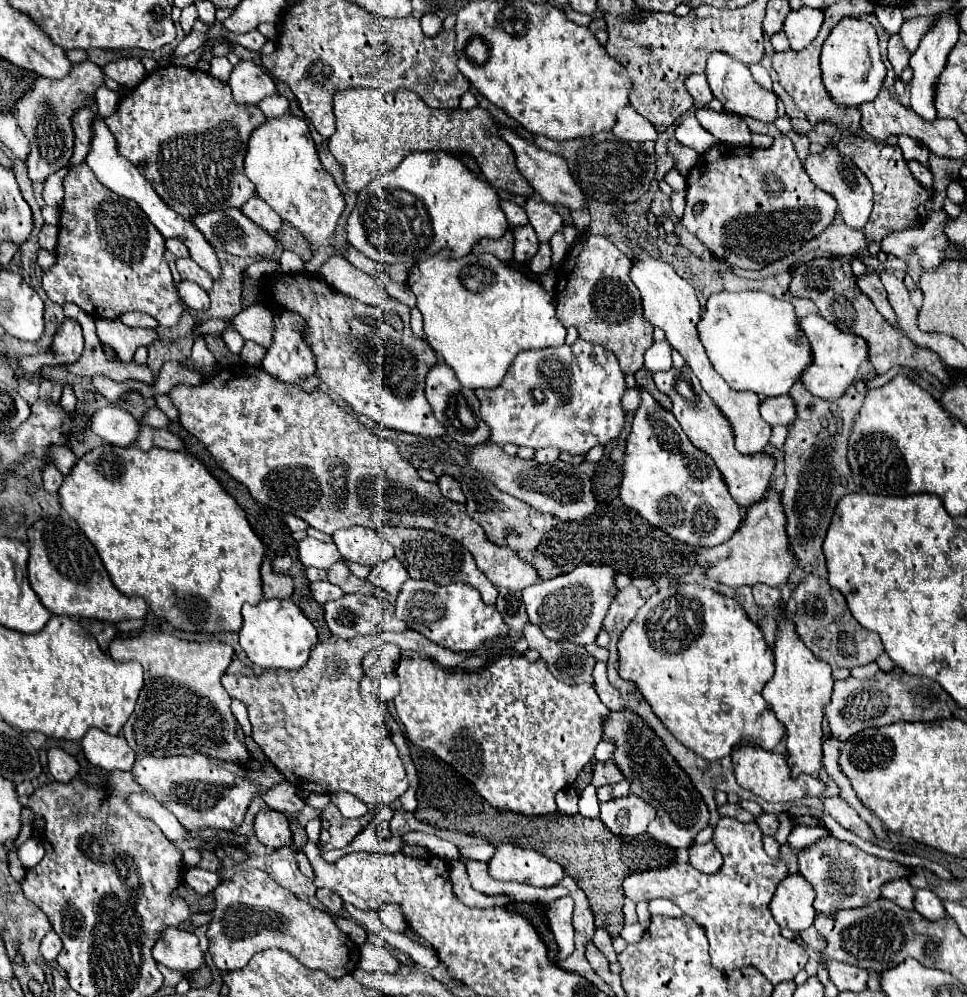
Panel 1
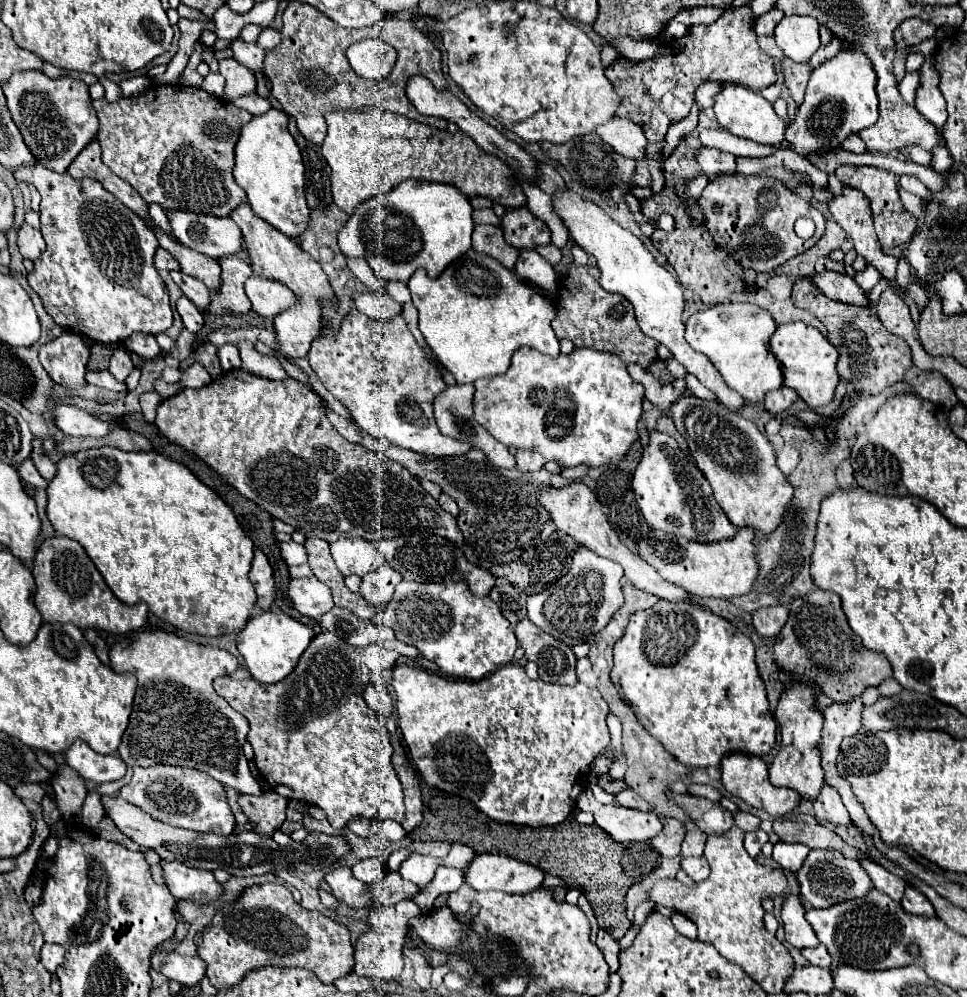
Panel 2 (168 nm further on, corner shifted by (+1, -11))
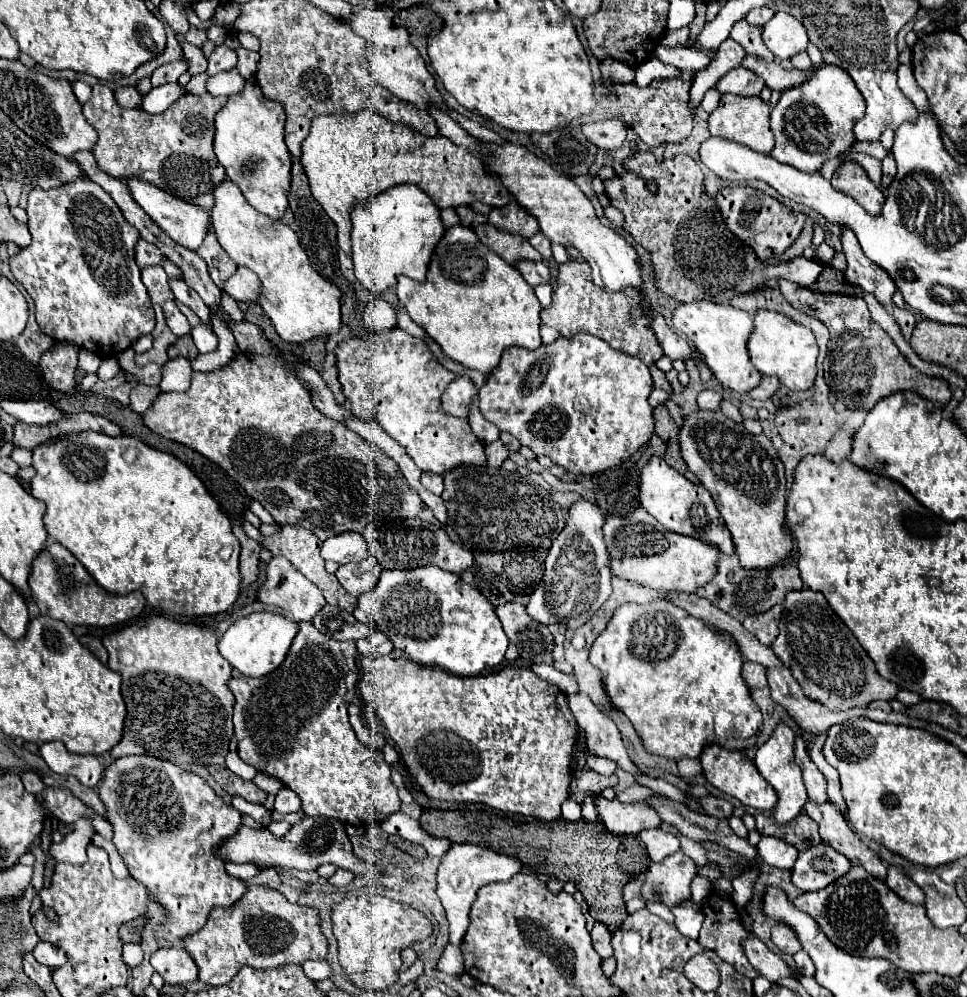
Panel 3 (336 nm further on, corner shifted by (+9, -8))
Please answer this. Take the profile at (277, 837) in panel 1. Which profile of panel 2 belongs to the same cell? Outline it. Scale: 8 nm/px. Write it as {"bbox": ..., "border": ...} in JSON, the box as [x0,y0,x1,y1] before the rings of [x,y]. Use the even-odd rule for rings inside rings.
{"bbox":[238,791,286,837],"border":[[[266,791],[262,797],[246,797],[240,795],[238,799],[240,807],[248,815],[252,827],[256,833],[262,833],[264,837],[272,837],[274,831],[282,827],[286,821],[286,803],[282,795],[274,791]]]}

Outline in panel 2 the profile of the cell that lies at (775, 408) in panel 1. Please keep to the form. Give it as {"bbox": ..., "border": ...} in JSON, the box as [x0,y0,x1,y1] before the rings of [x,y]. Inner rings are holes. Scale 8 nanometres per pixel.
{"bbox":[764,387,798,415],"border":[[[782,387],[782,389],[778,389],[778,391],[766,395],[766,399],[764,399],[764,407],[766,407],[768,413],[772,413],[772,415],[780,415],[780,413],[784,413],[786,409],[790,409],[792,403],[794,403],[796,399],[798,399],[798,393],[794,393],[794,389],[790,389],[790,387]]]}

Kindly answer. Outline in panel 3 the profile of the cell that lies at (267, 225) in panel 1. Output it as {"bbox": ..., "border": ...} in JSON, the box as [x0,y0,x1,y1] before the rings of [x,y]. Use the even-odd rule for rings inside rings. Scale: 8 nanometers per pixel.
{"bbox":[210,178,340,344],"border":[[[228,178],[214,188],[210,224],[228,256],[238,266],[246,266],[256,272],[260,280],[258,304],[272,320],[282,340],[290,344],[302,344],[340,330],[340,290],[312,268],[308,254],[300,246],[294,230],[280,220],[258,214],[258,210],[254,210],[242,198],[238,186],[234,186],[234,182]]]}

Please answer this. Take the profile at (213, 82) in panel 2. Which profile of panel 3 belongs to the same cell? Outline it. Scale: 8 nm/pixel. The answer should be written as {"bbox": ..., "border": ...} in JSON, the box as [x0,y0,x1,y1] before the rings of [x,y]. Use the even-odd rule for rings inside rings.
{"bbox":[208,68,244,96],"border":[[[236,68],[226,70],[222,74],[214,74],[208,78],[208,92],[212,96],[230,96],[238,94],[244,86],[244,78],[238,74]]]}

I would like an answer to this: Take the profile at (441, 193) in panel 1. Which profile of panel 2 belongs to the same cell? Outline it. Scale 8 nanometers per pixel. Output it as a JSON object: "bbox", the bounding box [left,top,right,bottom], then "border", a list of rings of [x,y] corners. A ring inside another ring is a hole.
{"bbox":[338,179,472,283],"border":[[[406,179],[386,197],[360,203],[342,227],[338,245],[344,257],[364,257],[382,281],[406,283],[418,267],[424,267],[434,279],[470,249],[472,211],[468,197],[450,183]]]}

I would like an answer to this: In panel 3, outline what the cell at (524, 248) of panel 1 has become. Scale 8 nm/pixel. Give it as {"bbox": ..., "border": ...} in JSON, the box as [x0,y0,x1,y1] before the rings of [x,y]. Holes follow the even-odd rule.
{"bbox":[516,260,550,286],"border":[[[522,260],[516,264],[516,268],[520,270],[520,274],[524,276],[524,280],[530,286],[538,286],[538,284],[546,284],[550,282],[550,268],[544,262],[530,262],[530,260]]]}

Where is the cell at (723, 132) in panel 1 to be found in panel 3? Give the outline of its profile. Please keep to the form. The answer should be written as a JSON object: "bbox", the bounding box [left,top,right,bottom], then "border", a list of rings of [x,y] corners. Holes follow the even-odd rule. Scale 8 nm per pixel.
{"bbox":[772,66,864,172],"border":[[[824,66],[812,74],[802,86],[784,90],[772,110],[772,132],[776,146],[772,156],[778,162],[790,164],[800,172],[818,172],[822,164],[836,158],[856,144],[854,124],[864,114],[864,98],[852,78],[836,66]]]}

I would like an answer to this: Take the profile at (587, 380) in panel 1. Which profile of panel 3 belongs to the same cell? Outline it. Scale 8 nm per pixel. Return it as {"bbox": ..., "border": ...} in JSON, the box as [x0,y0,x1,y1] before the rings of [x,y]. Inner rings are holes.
{"bbox":[478,334,654,474],"border":[[[576,334],[570,338],[558,336],[556,342],[542,344],[538,350],[510,346],[478,396],[484,418],[516,436],[536,456],[548,456],[572,474],[598,474],[622,464],[650,442],[654,434],[654,408],[648,404],[648,396],[652,390],[652,378],[642,360],[614,350],[598,336]]]}

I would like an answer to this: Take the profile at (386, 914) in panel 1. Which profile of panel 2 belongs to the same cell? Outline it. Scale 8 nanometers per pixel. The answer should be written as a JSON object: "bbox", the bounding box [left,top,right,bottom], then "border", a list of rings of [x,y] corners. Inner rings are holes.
{"bbox":[354,901,418,981],"border":[[[400,901],[398,905],[392,905],[392,907],[371,909],[367,921],[370,931],[366,935],[360,935],[360,939],[354,947],[354,951],[356,951],[354,953],[354,959],[356,959],[354,973],[362,975],[362,977],[382,979],[382,981],[398,979],[402,973],[402,965],[404,965],[402,947],[404,947],[409,932],[409,921],[412,915],[418,915],[418,905],[414,901]]]}

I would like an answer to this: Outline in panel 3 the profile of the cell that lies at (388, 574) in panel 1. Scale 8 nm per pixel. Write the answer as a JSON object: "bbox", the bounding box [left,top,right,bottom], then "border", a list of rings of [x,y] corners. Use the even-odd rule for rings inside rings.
{"bbox":[336,556,382,596],"border":[[[368,556],[362,562],[342,564],[336,570],[338,582],[344,586],[346,592],[350,592],[354,596],[368,592],[378,582],[380,574],[382,574],[382,566],[378,564],[378,560],[374,556]]]}

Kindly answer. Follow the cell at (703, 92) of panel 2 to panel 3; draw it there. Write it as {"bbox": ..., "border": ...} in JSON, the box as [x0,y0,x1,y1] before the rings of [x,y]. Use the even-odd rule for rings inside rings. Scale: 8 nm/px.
{"bbox":[716,66,764,96],"border":[[[740,66],[730,70],[726,76],[720,78],[720,82],[716,84],[716,90],[720,92],[732,92],[732,94],[740,94],[740,96],[758,96],[764,88],[764,80],[754,74],[752,70]]]}

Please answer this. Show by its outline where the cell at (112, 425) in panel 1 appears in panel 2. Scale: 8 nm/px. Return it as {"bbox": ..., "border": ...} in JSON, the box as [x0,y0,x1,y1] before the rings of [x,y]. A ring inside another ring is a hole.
{"bbox":[54,403,110,437],"border":[[[62,403],[54,409],[54,425],[72,437],[106,437],[110,433],[110,425],[88,415],[84,409],[76,405]]]}

